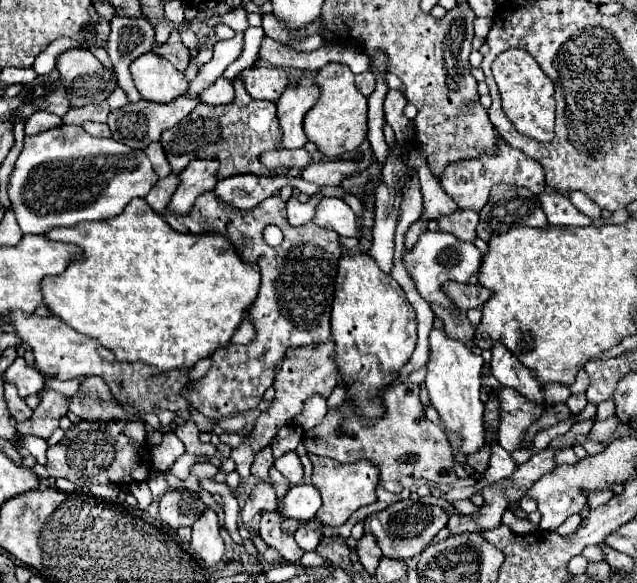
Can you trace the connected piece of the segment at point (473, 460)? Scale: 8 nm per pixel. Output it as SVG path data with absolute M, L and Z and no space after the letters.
M486 443L486 447L482 447L480 453L476 455L468 455L468 465L476 471L476 473L484 473L486 467L488 467L488 459L490 459L490 445Z

